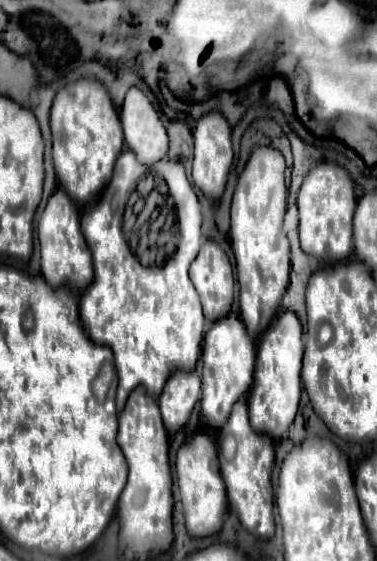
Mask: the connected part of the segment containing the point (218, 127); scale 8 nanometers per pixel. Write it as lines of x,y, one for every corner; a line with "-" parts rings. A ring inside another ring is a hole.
210,112
202,116
194,128
194,168
192,168
192,180
194,184
202,190
202,194
210,200
220,200
226,182
228,182
228,172
234,160
234,150
232,150
232,140
230,140
230,124
220,112

